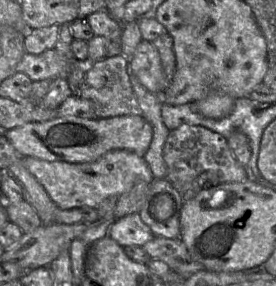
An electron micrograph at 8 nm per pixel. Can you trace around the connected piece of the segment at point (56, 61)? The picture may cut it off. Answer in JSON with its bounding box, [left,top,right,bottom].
[17,50,71,81]

